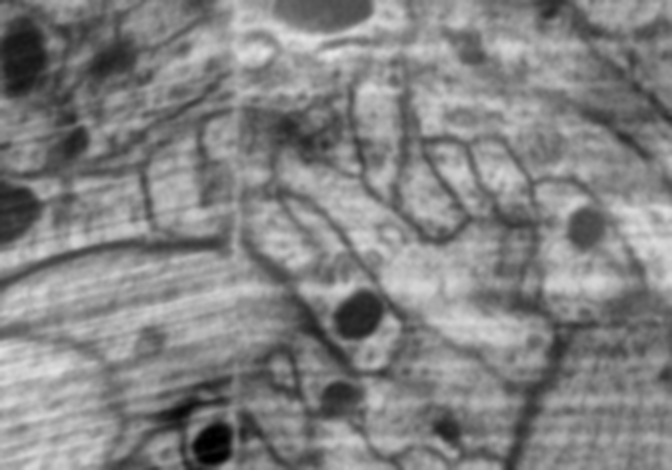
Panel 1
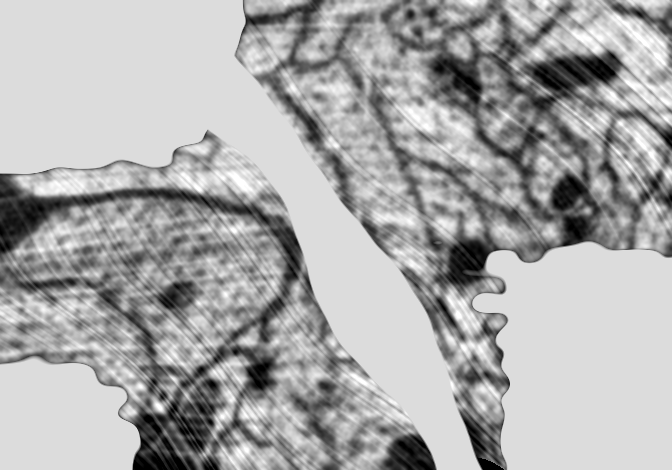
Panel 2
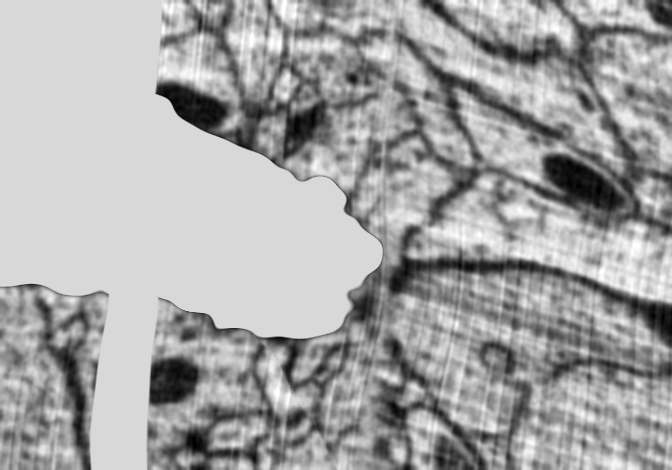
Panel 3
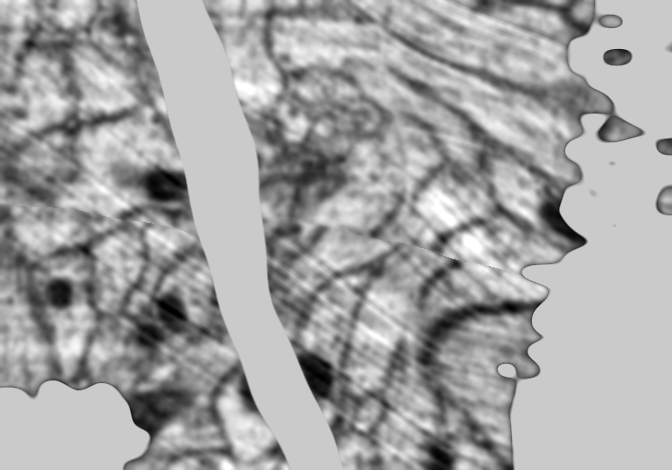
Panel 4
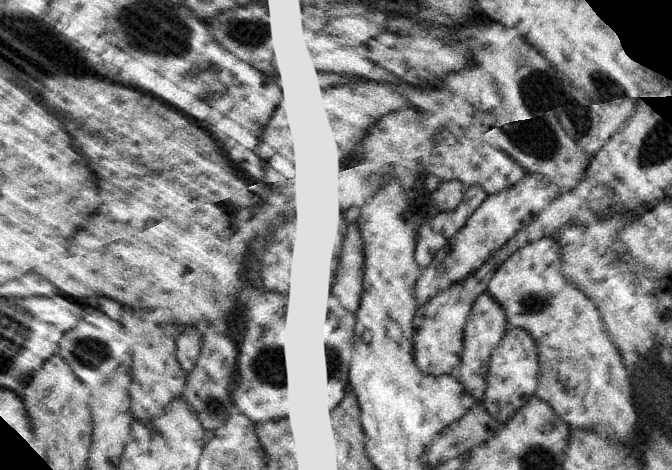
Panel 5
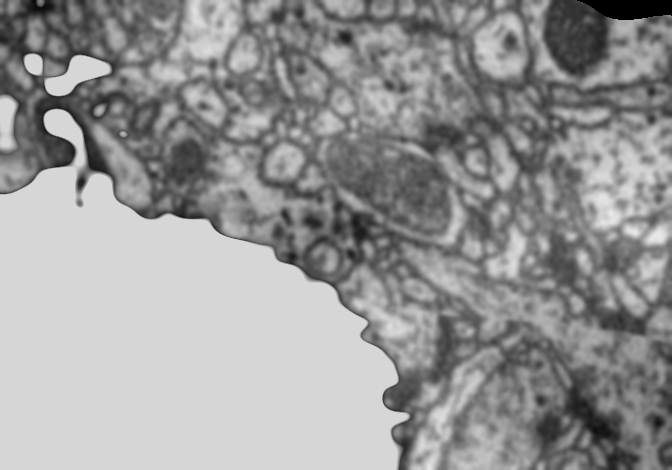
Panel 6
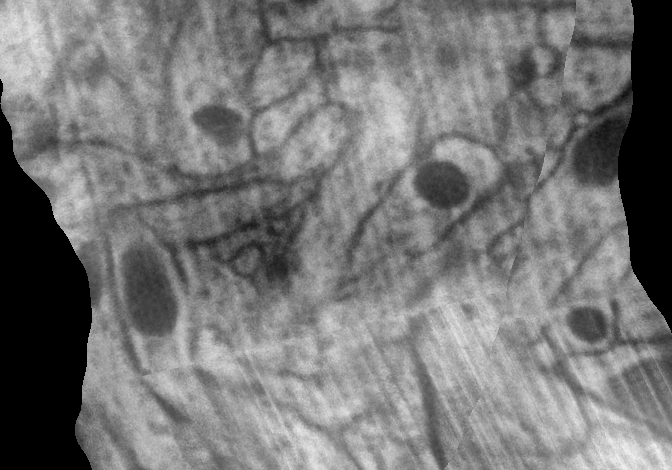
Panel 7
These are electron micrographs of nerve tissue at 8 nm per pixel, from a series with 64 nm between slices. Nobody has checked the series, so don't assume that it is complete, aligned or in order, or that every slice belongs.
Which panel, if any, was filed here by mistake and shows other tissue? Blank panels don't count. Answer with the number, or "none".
6

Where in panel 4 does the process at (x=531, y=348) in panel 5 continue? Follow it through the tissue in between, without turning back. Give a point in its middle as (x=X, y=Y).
(x=119, y=260)

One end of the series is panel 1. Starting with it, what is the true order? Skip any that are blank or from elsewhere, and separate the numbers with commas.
1, 5, 7, 3, 2, 4

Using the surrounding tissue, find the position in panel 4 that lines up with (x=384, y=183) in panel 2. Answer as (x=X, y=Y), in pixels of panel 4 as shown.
(x=388, y=295)

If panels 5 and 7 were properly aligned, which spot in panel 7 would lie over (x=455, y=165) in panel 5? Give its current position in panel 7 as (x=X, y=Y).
(x=235, y=288)

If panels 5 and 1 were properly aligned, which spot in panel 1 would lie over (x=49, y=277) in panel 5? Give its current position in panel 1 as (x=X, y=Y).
(x=137, y=414)

